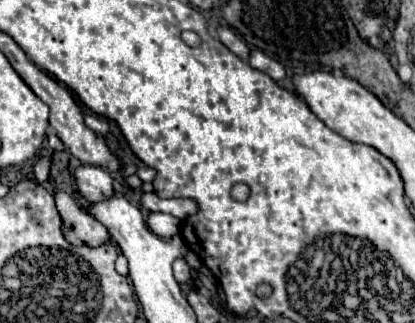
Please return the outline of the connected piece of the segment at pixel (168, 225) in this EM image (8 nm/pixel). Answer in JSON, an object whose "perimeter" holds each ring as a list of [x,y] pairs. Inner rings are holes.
{"perimeter":[[[152,212],[146,222],[148,222],[148,228],[160,238],[172,238],[174,234],[180,232],[180,220],[170,216],[170,214]]]}

